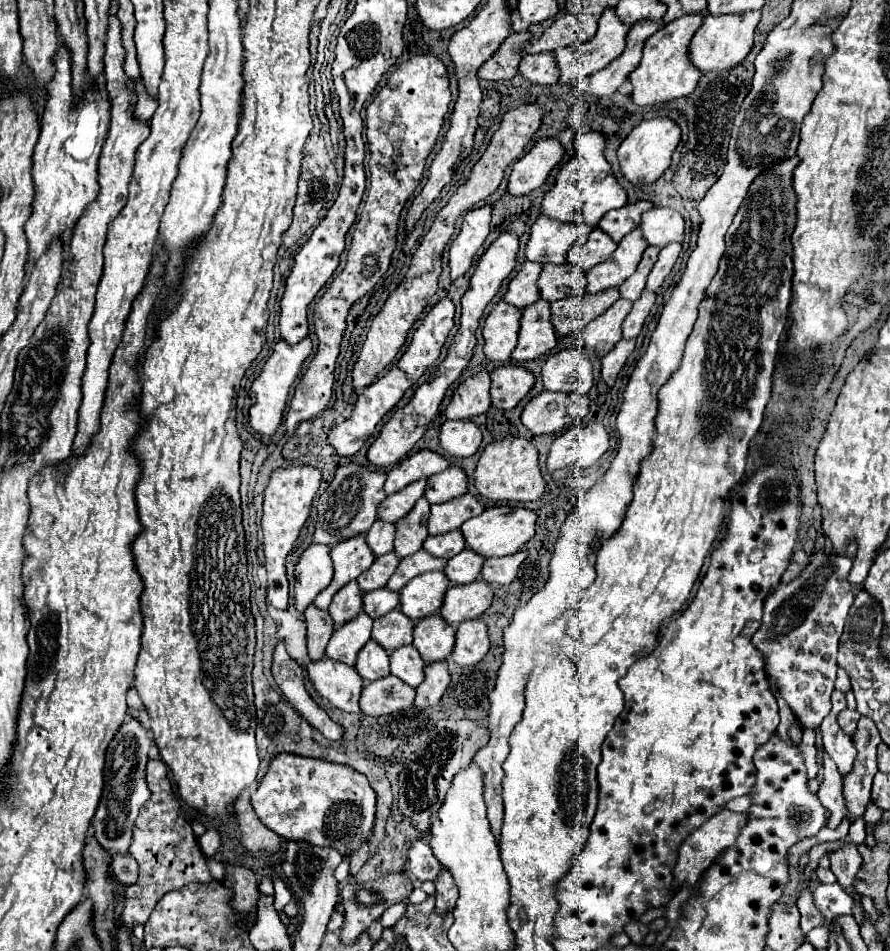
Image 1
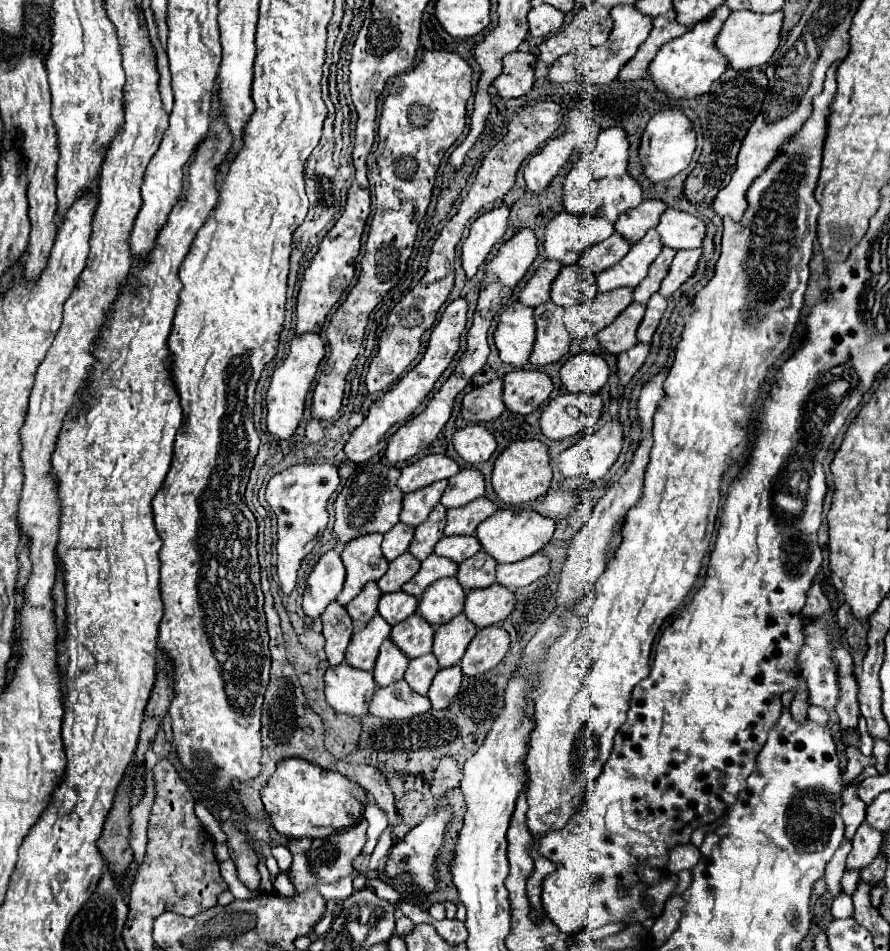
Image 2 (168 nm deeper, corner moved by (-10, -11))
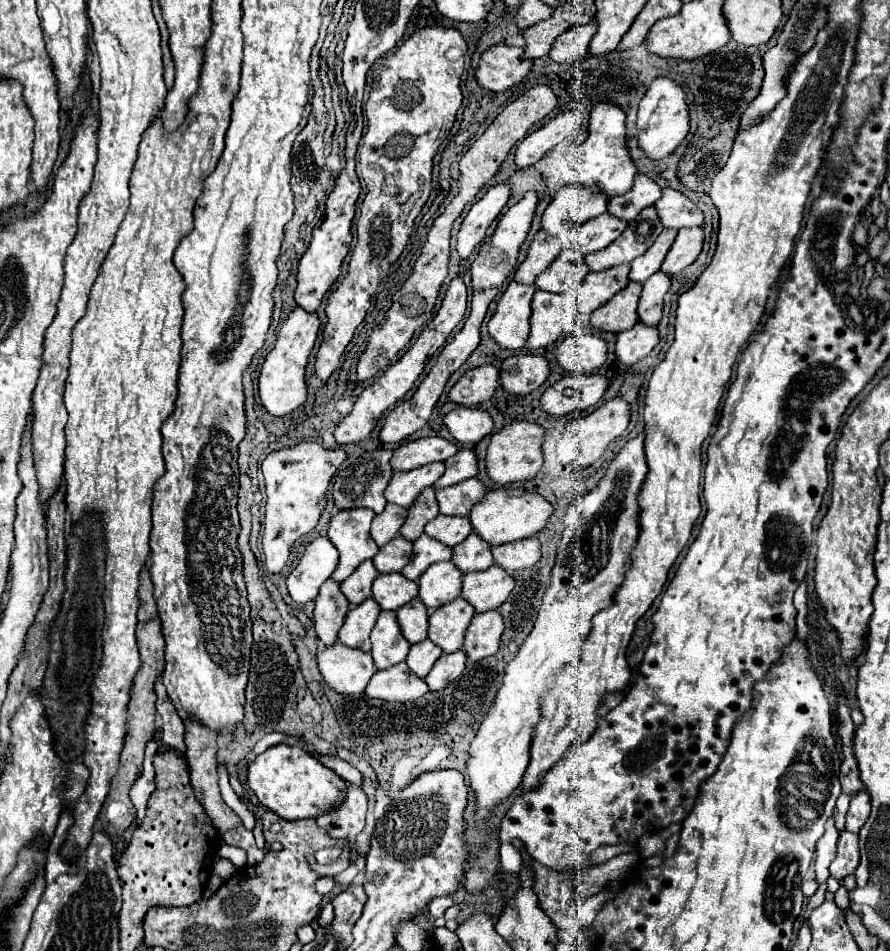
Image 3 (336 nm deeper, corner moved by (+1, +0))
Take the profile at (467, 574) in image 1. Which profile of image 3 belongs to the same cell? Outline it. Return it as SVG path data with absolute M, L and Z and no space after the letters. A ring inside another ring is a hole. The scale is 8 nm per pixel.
M471 533L463 543L453 547L453 563L461 573L469 571L485 571L493 565L491 547L475 533Z

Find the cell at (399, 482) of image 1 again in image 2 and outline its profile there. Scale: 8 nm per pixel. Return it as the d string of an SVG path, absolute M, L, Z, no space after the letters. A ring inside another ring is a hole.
M430 454L430 456L416 460L414 464L408 464L402 468L402 474L398 478L398 488L404 494L410 494L432 482L446 480L446 478L454 476L458 470L460 470L460 466L452 458L448 458L444 454Z

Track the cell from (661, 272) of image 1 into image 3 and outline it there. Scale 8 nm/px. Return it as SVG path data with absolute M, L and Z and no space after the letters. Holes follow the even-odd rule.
M703 227L679 229L679 235L677 235L671 251L667 253L667 257L663 261L661 271L675 275L675 273L683 271L687 265L691 265L703 249L703 239L705 239Z

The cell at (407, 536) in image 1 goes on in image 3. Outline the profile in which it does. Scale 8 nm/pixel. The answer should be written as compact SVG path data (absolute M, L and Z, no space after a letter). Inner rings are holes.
M425 487L419 497L415 499L415 503L409 507L409 515L401 527L401 535L409 541L417 539L425 525L435 519L439 515L439 507L437 507L437 499L435 499L435 491L433 487Z

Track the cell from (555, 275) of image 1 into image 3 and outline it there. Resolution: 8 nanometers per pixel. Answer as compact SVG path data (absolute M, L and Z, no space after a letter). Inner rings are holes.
M565 249L559 253L559 257L539 275L535 285L541 291L551 293L567 293L569 289L575 289L585 275L589 273L589 267L585 263L585 257L573 249Z

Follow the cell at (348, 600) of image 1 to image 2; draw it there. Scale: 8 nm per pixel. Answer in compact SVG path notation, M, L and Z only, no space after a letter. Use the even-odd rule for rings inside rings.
M368 582L368 584L362 588L362 592L360 592L354 600L350 600L350 602L346 604L346 610L348 610L350 618L352 618L354 622L362 622L362 624L370 622L370 620L374 618L374 614L376 614L380 596L382 596L382 592L378 590L376 582Z

